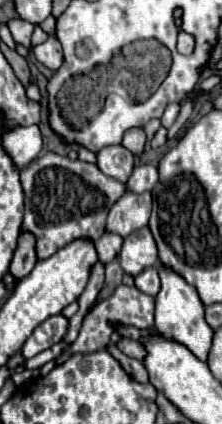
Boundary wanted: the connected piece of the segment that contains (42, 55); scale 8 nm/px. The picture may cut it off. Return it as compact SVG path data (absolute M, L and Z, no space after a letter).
M50 36L44 44L34 48L34 56L52 72L56 72L62 64L64 64L64 56L62 56L62 46L58 42L56 36Z

